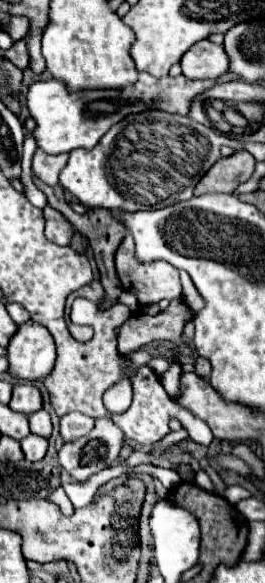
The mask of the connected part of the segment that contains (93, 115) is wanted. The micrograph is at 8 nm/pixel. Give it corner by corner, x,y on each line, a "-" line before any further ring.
226,71
218,79
206,79
206,81
192,81
192,79
186,79
184,75
156,79
148,73
140,73
138,81
124,89
86,89
86,91
76,91
76,93
70,93
68,87
56,79
32,83
26,95
26,105
38,127
30,135
36,137
36,143
40,149
54,155
70,153
80,147
92,149
114,123
122,121
130,113
142,113
146,109
160,109
160,111
168,111
176,115
188,115
194,97
204,93
204,89
210,89
214,85
234,81
234,79
238,81
240,77
236,77
236,73
230,73
230,71

